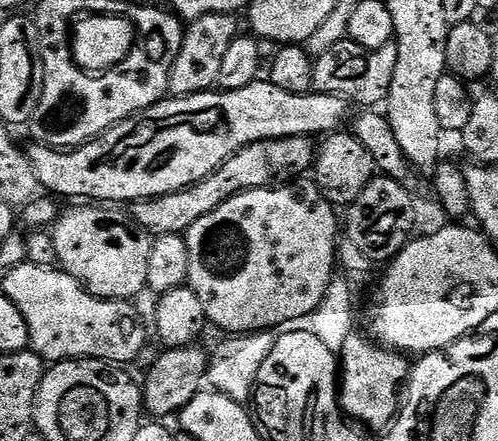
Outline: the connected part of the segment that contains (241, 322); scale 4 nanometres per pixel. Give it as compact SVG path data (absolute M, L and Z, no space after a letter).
M307 181L241 191L217 205L213 213L205 213L201 221L193 221L186 231L189 245L187 283L197 297L201 297L201 305L205 305L207 321L212 328L220 327L231 337L263 333L271 329L267 327L282 328L294 324L291 323L294 319L314 316L323 304L331 282L337 277L335 254L339 251L341 219L335 216L336 204L330 203L314 182L303 182Z

